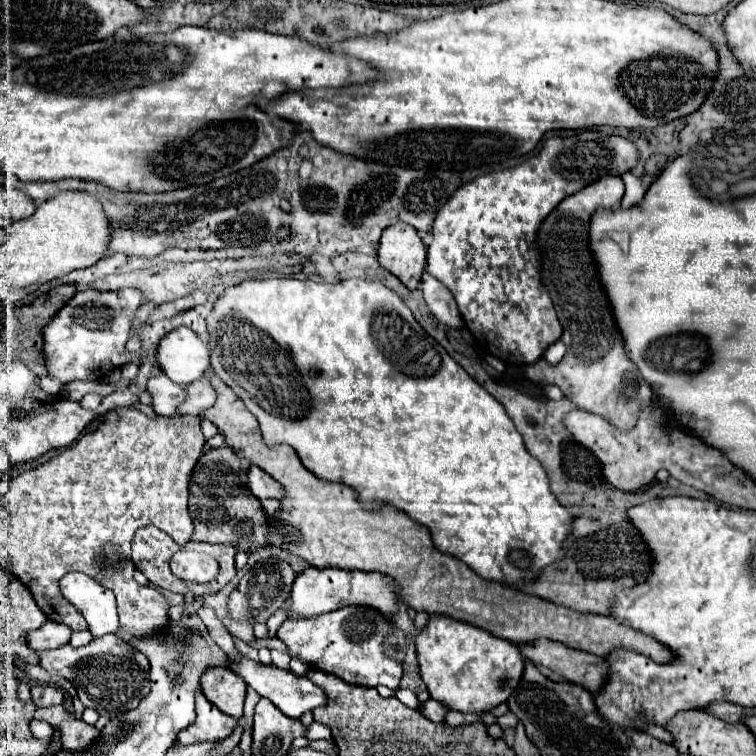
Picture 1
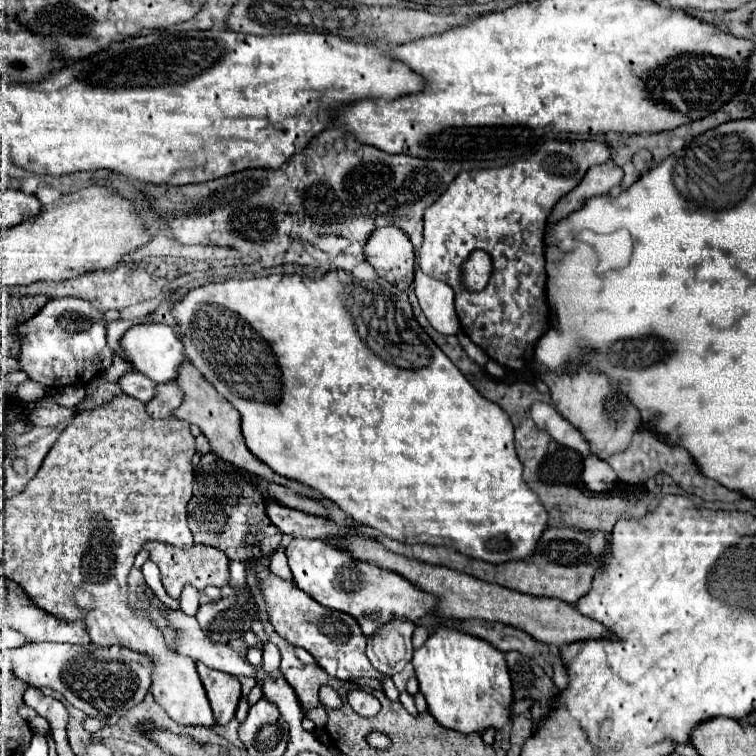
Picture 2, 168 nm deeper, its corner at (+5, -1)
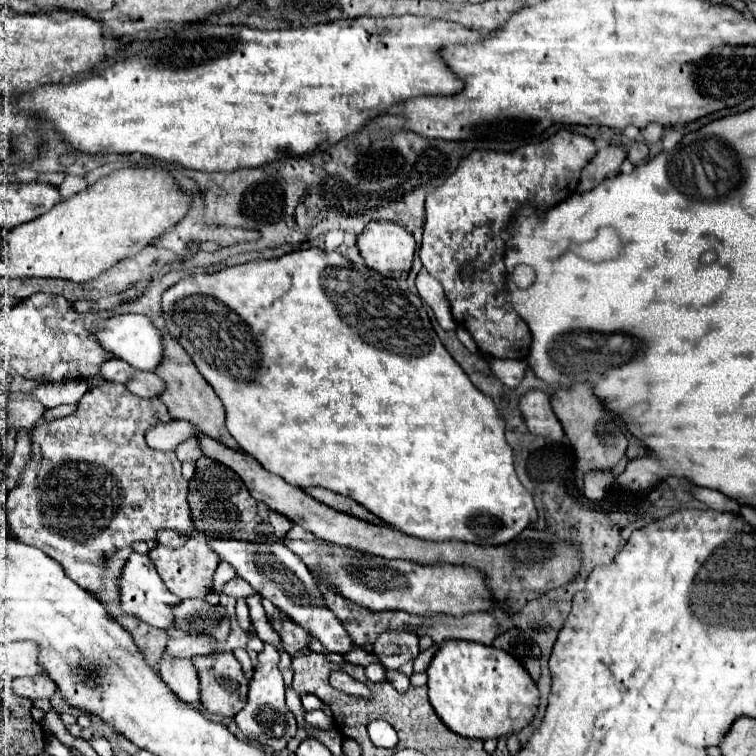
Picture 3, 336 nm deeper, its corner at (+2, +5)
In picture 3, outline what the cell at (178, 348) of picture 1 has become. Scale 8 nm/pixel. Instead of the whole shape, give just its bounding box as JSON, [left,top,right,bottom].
[92,313,162,371]

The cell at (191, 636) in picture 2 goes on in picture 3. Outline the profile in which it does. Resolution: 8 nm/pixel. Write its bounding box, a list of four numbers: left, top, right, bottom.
[118,551,180,629]

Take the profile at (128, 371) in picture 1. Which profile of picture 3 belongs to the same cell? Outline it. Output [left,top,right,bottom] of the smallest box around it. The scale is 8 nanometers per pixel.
[40,405,77,422]

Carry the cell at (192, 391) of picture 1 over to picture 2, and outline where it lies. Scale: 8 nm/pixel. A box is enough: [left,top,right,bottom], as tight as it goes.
[145,381,183,419]

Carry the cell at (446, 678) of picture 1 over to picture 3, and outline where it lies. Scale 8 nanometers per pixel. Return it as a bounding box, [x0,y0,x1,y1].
[428,641,538,739]

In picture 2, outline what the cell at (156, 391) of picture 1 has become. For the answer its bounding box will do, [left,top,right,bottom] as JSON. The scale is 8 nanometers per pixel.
[119,371,157,403]

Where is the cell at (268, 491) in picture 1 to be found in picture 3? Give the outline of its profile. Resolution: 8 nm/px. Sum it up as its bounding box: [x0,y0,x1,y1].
[306,487,386,525]

